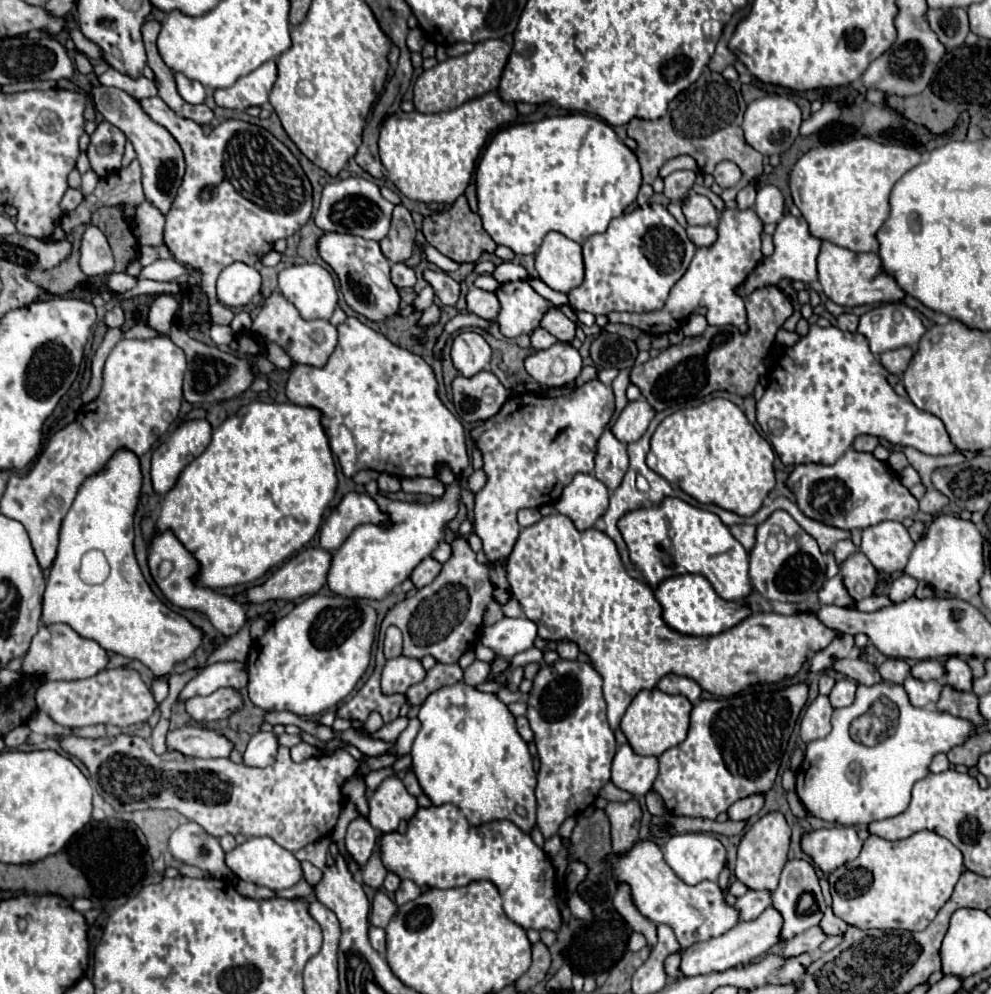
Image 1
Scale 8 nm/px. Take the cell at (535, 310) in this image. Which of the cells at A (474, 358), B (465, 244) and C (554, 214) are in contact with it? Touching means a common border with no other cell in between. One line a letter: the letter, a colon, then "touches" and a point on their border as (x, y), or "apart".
A: apart
B: apart
C: apart

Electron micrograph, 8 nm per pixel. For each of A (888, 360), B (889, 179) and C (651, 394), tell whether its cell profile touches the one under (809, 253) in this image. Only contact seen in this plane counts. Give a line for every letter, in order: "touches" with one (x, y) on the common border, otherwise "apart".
A: apart
B: touches (810, 229)
C: touches (759, 288)

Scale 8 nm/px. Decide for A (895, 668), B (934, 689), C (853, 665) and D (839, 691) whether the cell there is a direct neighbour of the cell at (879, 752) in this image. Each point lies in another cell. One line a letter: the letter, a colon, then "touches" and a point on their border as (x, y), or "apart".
A: touches (893, 682)
B: touches (910, 701)
C: touches (870, 685)
D: touches (849, 704)

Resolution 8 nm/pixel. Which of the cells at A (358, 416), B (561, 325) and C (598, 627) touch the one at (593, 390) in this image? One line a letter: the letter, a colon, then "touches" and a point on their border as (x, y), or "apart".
A: touches (468, 438)
B: apart
C: touches (512, 548)

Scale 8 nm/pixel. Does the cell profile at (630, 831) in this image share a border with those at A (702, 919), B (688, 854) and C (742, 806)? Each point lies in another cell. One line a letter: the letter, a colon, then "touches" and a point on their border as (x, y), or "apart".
A: touches (625, 851)
B: apart
C: apart

